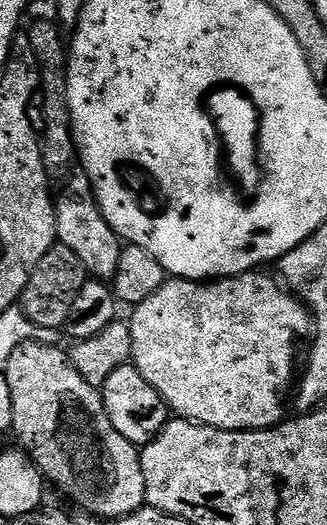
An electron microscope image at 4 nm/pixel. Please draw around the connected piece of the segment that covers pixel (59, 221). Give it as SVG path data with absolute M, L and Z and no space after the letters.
M71 172L61 189L62 194L57 194L54 202L58 241L64 247L68 247L68 251L76 254L76 259L80 259L80 263L93 280L113 282L124 248L122 238L116 231L112 231L112 227L104 219L98 206L98 196L94 194L94 188L91 187L85 173Z

